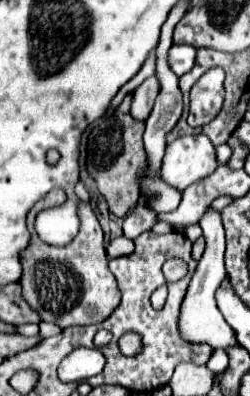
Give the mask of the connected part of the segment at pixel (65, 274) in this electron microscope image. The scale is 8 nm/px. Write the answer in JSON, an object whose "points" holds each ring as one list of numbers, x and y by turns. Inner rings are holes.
{"points":[[49,196,39,200,27,216,31,244,25,252,21,252,23,298,27,300,27,304,31,304,31,308,35,308,35,312,39,312,41,322,51,322,63,330,69,326,87,326,107,320,111,312,119,306,121,292,115,276,111,274,111,270,107,270,103,230,99,226,95,212,87,202,81,202,81,230,77,238,67,246,49,246,35,232,35,218,45,208,49,208]]}

